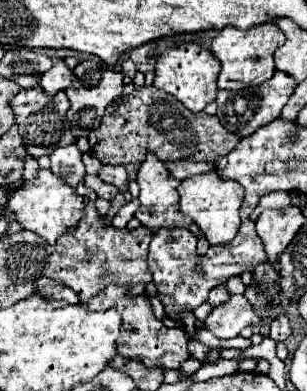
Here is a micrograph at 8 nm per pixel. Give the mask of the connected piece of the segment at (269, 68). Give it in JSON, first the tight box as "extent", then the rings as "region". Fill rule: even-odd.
{"extent":[211,23,285,91],"region":[[[265,23],[265,29],[253,27],[249,31],[239,31],[235,27],[225,27],[213,41],[211,41],[211,53],[221,61],[221,71],[217,85],[219,89],[231,89],[239,91],[245,87],[259,85],[267,79],[273,77],[275,73],[275,63],[273,63],[273,53],[279,45],[285,43],[283,31],[275,23]]]}

